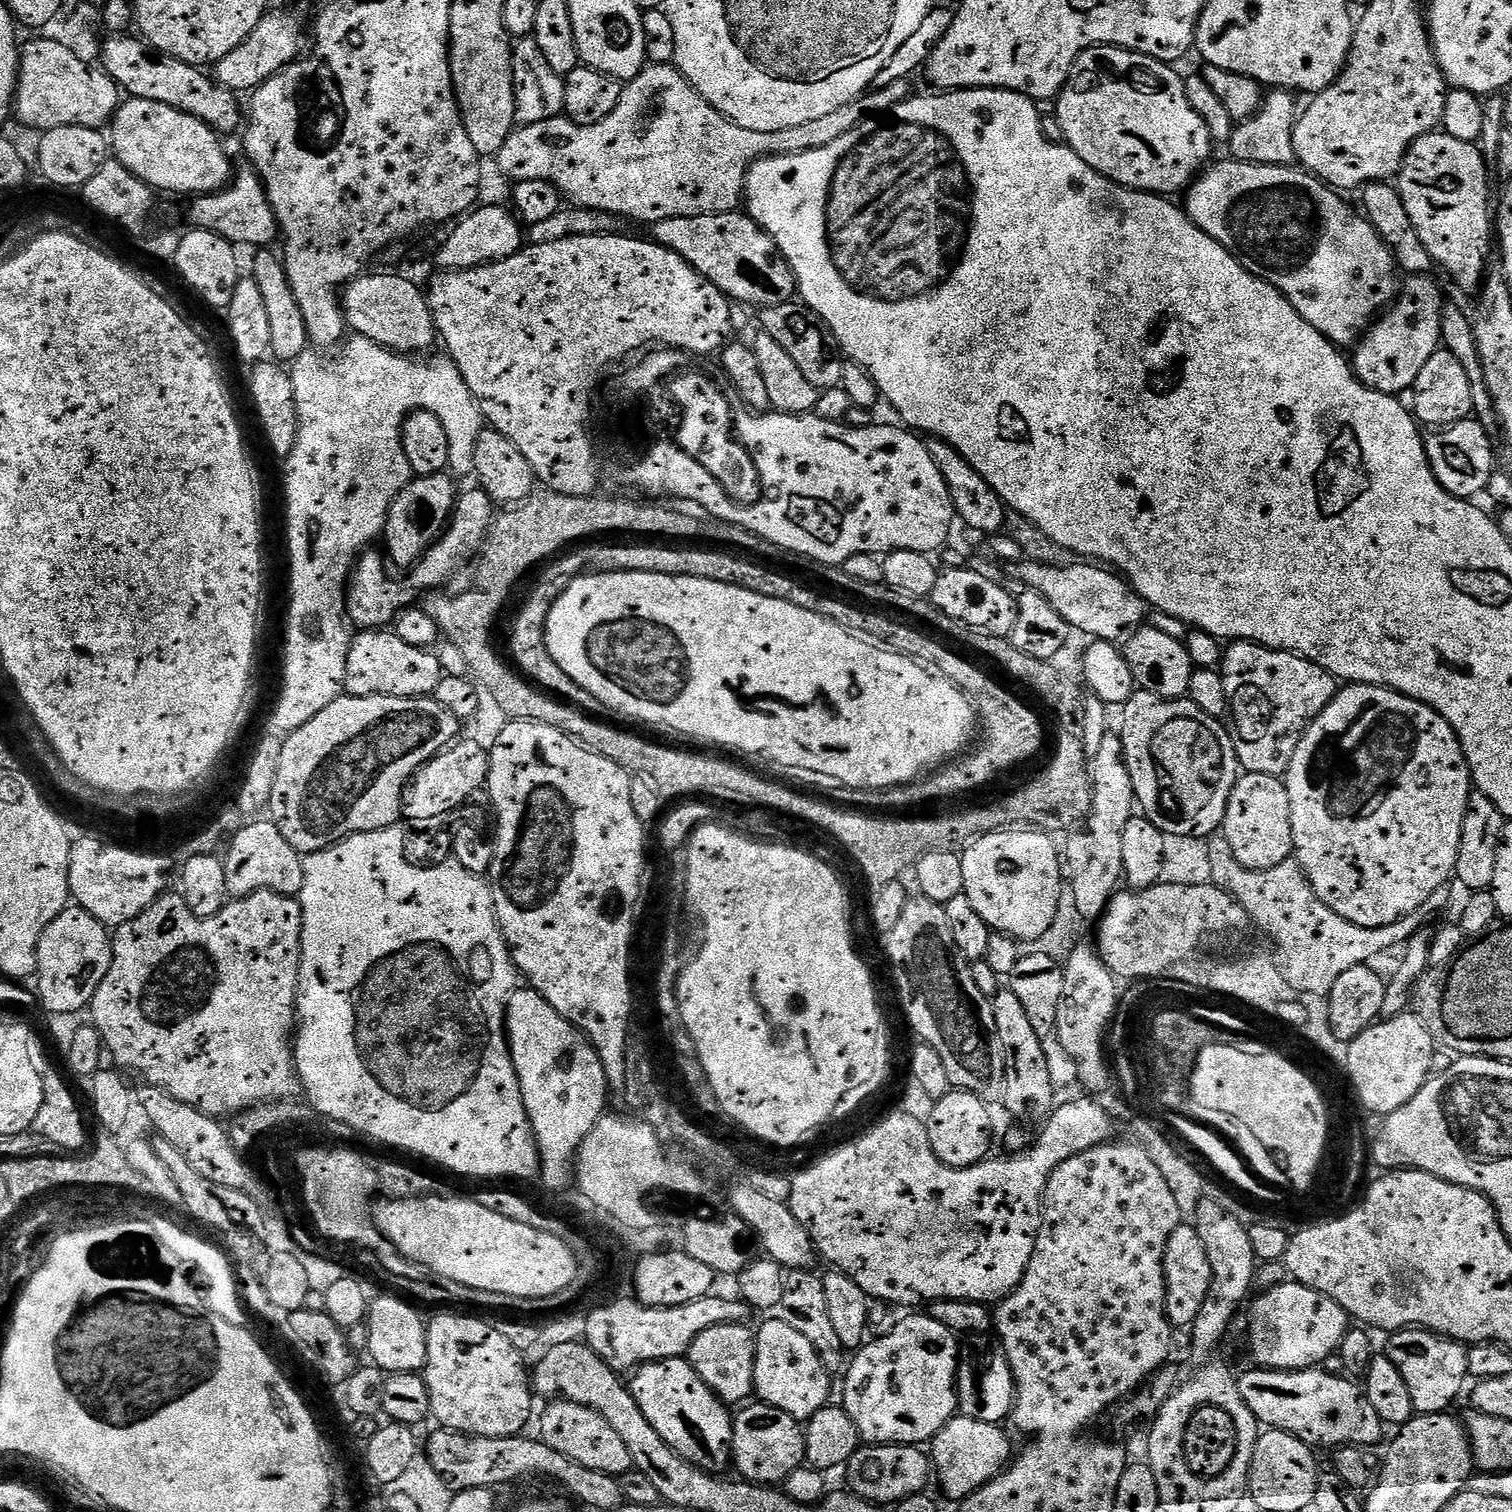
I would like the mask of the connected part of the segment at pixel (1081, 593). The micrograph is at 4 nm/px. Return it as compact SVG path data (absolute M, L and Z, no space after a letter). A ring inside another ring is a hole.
M1020 562L1015 565L1016 576L1024 588L1038 590L1038 594L1042 594L1042 598L1046 598L1046 602L1050 602L1050 606L1054 606L1077 633L1085 632L1092 640L1116 642L1145 623L1149 605L1115 571L1092 562L1076 563L1080 564L1068 562L1061 566Z

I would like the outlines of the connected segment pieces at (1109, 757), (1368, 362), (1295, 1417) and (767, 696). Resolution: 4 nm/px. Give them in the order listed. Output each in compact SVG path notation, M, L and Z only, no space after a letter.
M1109 734L1102 738L1102 742L1098 742L1098 750L1088 761L1088 780L1092 783L1088 829L1078 833L1062 848L1062 872L1066 877L1066 888L1072 891L1070 901L1077 908L1079 919L1084 922L1103 917L1108 901L1121 887L1124 876L1122 834L1137 807L1134 782L1130 782L1130 770L1124 761L1124 742L1119 735Z
M1431 275L1411 276L1403 281L1395 302L1377 319L1361 337L1352 357L1353 371L1358 380L1370 389L1380 393L1400 396L1407 393L1417 380L1418 373L1432 354L1439 351L1441 345L1441 314L1444 311L1446 298Z
M1256 1366L1253 1369L1253 1372L1239 1373L1236 1385L1242 1394L1242 1402L1250 1406L1257 1421L1265 1429L1288 1432L1302 1442L1313 1446L1321 1444L1329 1450L1335 1450L1346 1444L1376 1446L1380 1435L1386 1431L1380 1415L1374 1410L1374 1406L1370 1406L1363 1387L1351 1379L1343 1380L1345 1378L1343 1375L1325 1372L1320 1366L1299 1370L1273 1370L1263 1366Z
M598 572L579 576L577 580L570 581L560 597L552 603L544 641L554 662L558 662L558 666L562 666L564 673L574 678L578 686L585 688L595 698L597 705L604 707L605 704L644 724L661 724L672 732L681 732L696 740L709 740L712 744L721 744L724 748L733 748L748 756L773 760L784 768L805 768L808 772L829 776L836 780L832 782L845 788L897 788L899 784L911 784L937 766L959 757L965 751L963 748L973 743L972 735L978 732L976 709L972 707L972 701L951 680L911 660L909 656L869 642L863 635L850 632L824 616L802 610L778 598L766 598L738 586L726 586L726 582L649 572Z

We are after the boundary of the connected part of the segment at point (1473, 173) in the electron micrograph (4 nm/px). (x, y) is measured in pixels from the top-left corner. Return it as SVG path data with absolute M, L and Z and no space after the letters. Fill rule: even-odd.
M1443 130L1427 132L1408 147L1404 155L1404 165L1398 173L1400 197L1422 238L1422 246L1430 250L1433 265L1448 271L1448 276L1464 292L1479 293L1489 271L1488 255L1494 252L1494 216L1488 213L1488 189L1490 183L1483 156L1473 141L1459 140Z

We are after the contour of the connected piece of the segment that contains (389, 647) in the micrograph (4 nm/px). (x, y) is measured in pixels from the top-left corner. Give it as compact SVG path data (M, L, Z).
M360 630L353 635L350 654L346 658L346 678L344 690L349 696L393 696L394 698L428 698L435 693L442 675L440 660L435 651L410 646L402 642L392 630Z

